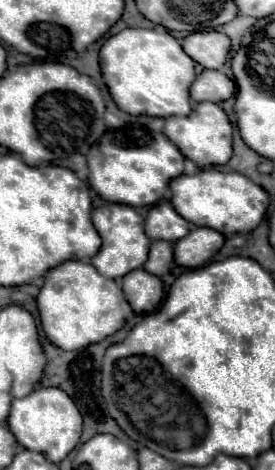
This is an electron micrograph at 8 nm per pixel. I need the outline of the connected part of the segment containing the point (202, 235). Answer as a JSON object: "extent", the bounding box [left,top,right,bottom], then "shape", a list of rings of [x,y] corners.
{"extent":[173,227,223,267],"shape":[[[195,227],[173,245],[175,263],[183,267],[201,267],[223,247],[223,241],[223,235],[215,229]]]}

